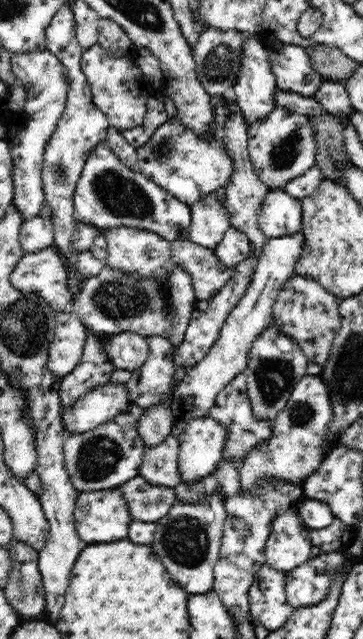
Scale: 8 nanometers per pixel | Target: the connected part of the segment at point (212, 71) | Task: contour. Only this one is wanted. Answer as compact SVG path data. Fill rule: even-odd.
M218 28L200 29L198 41L192 48L195 70L204 89L213 97L221 98L226 89L232 89L242 65L242 51L248 33L236 30L224 31Z

